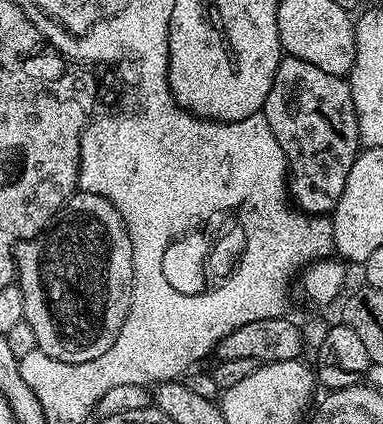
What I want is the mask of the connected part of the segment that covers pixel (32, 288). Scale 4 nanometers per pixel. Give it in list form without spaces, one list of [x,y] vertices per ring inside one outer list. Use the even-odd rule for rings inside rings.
[[[84,190],[67,199],[50,226],[16,248],[16,286],[24,293],[24,321],[36,333],[38,350],[56,361],[79,363],[100,357],[116,341],[132,305],[132,241],[112,201]]]

